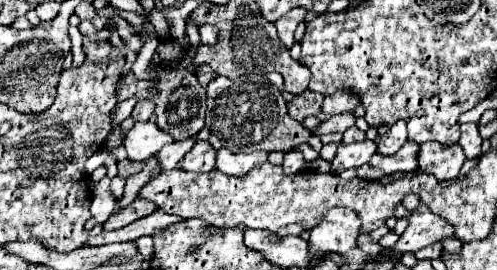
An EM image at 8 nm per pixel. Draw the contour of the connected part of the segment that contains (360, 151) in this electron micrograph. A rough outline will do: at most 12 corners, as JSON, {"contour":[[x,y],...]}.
{"contour":[[376,143],[340,145],[332,171],[360,167],[376,153]]}

